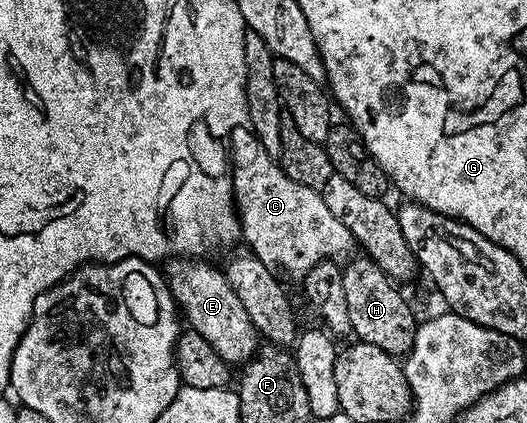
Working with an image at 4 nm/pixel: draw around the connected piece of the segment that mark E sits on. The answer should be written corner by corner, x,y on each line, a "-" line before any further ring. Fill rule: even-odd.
199,256
168,258
165,262
165,277
186,325
205,336
221,360
228,364
246,364
255,357
261,346
261,335
253,320
249,320
249,312
245,312
241,299
237,292
233,292
226,273
220,267
218,270
210,266
207,260

